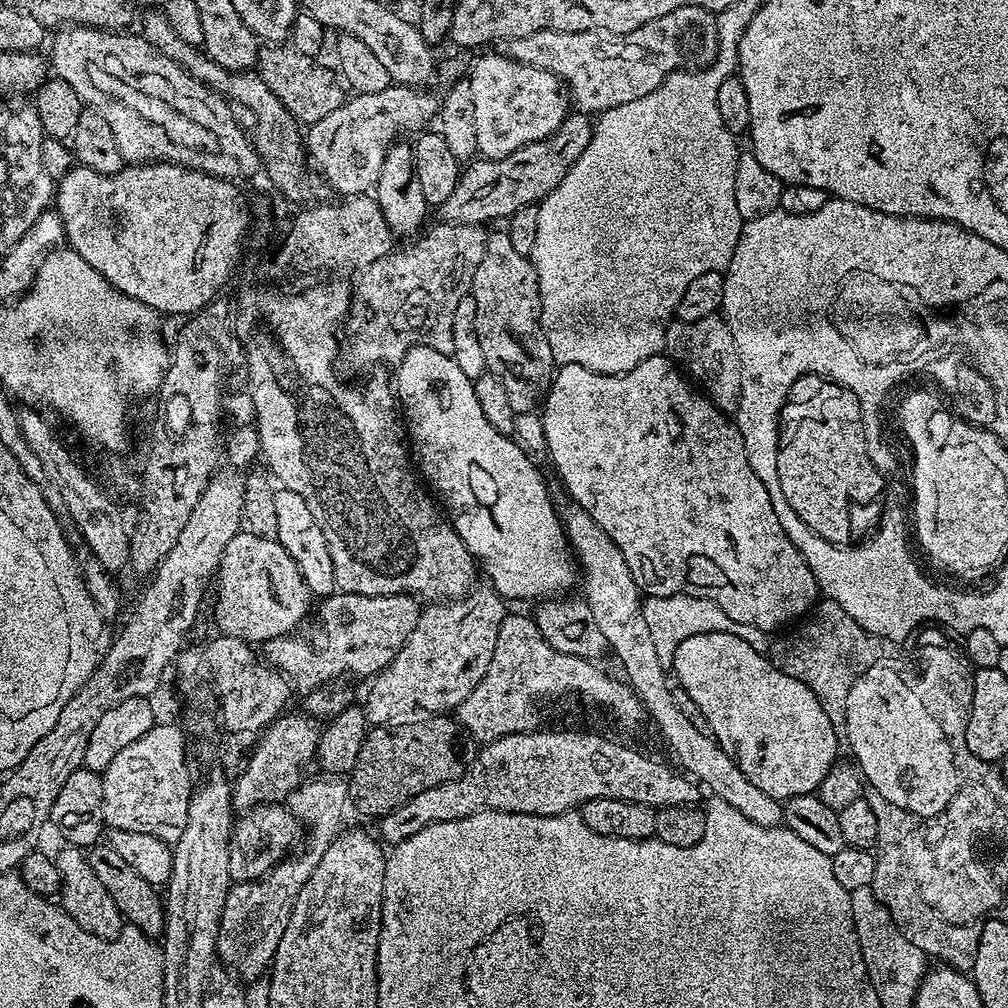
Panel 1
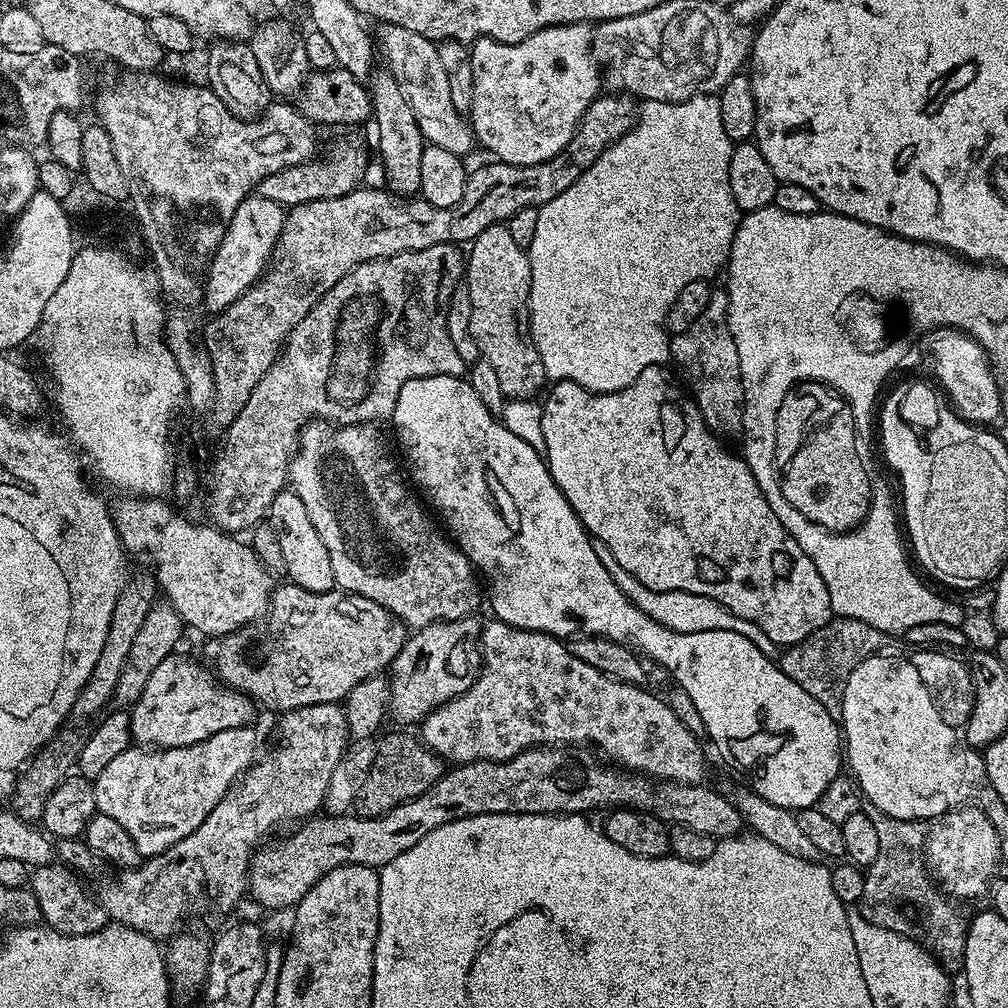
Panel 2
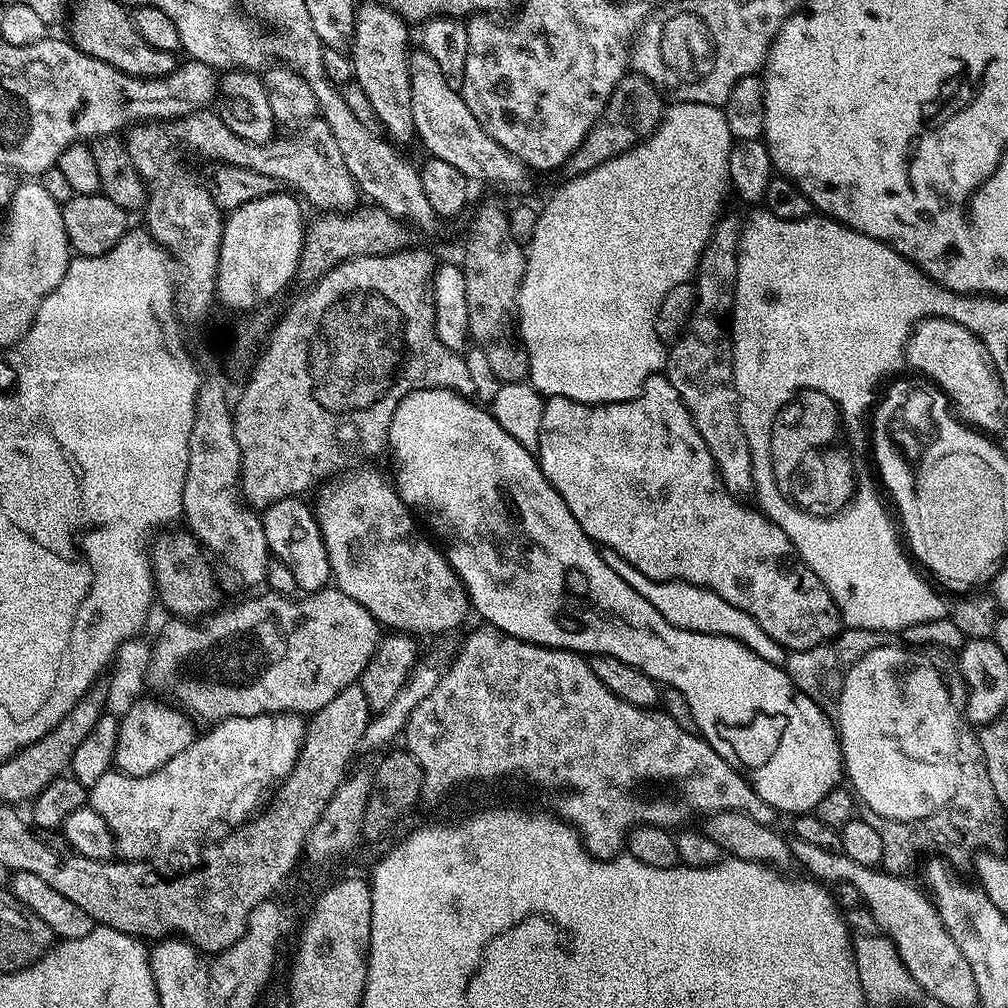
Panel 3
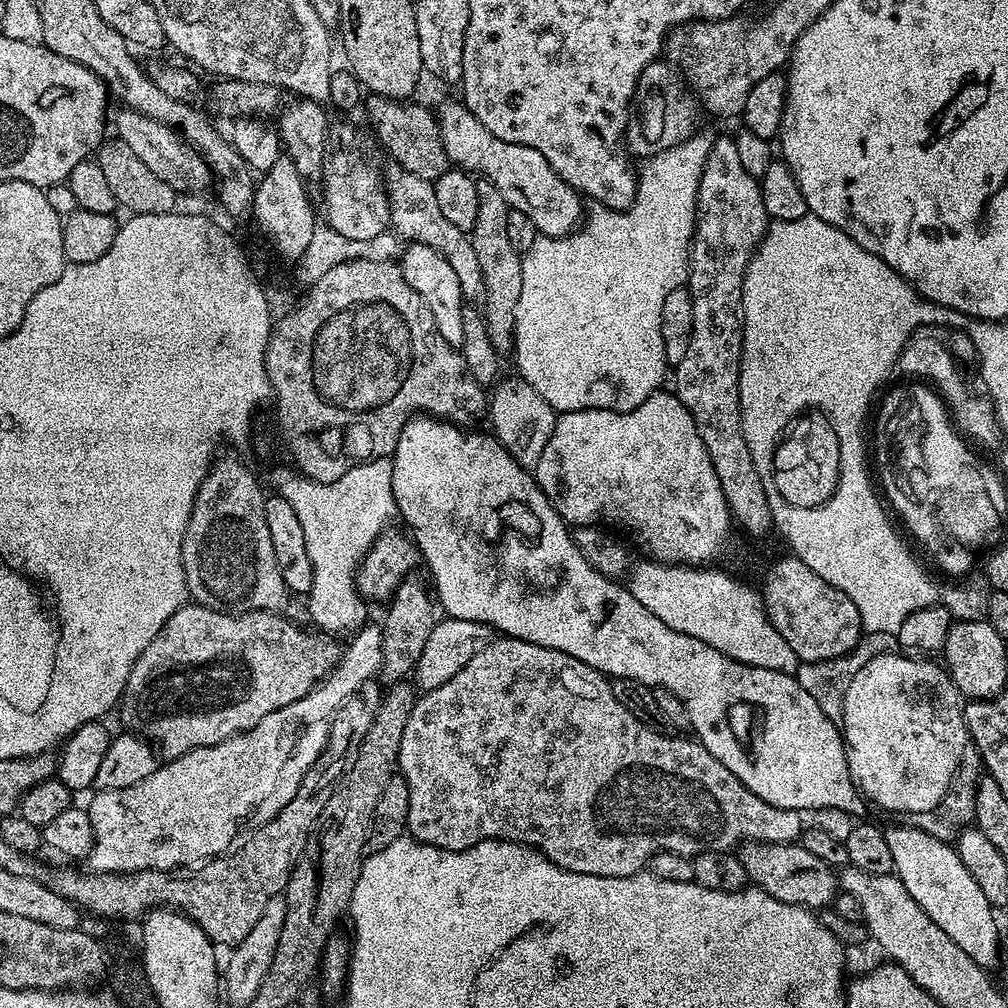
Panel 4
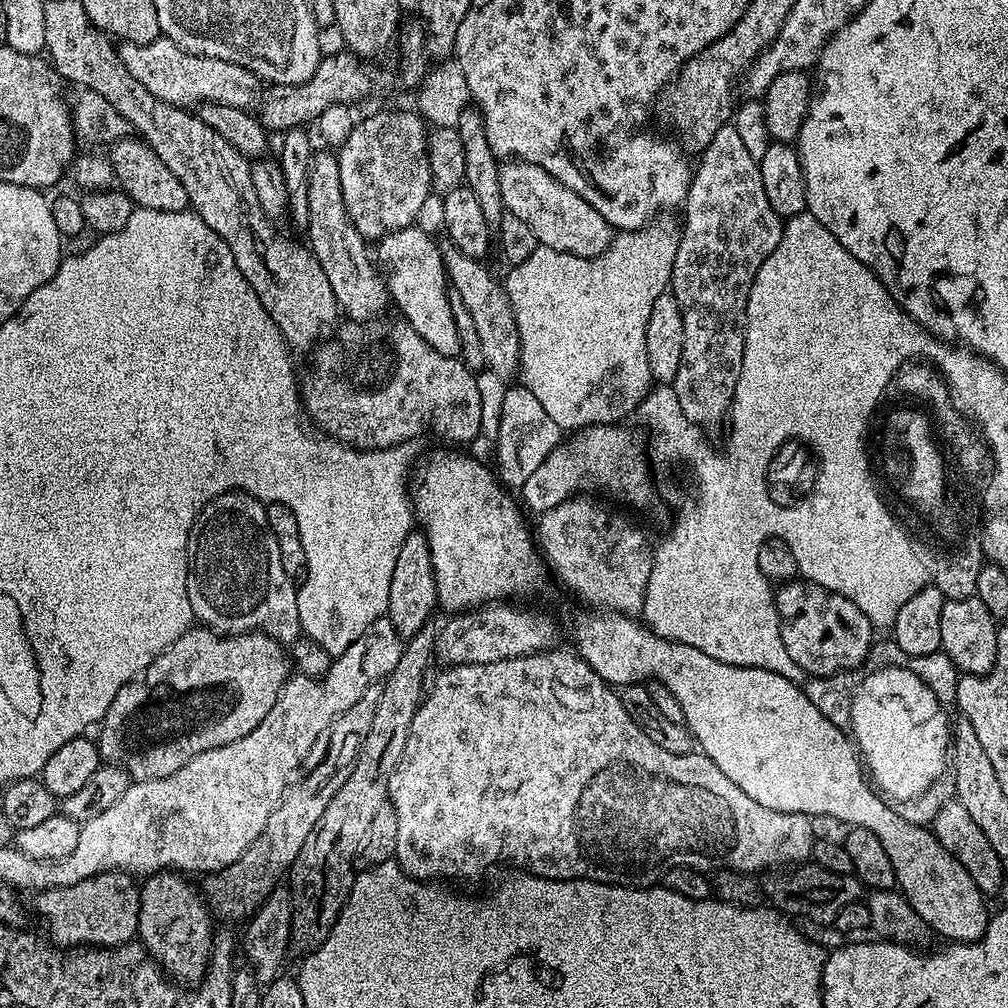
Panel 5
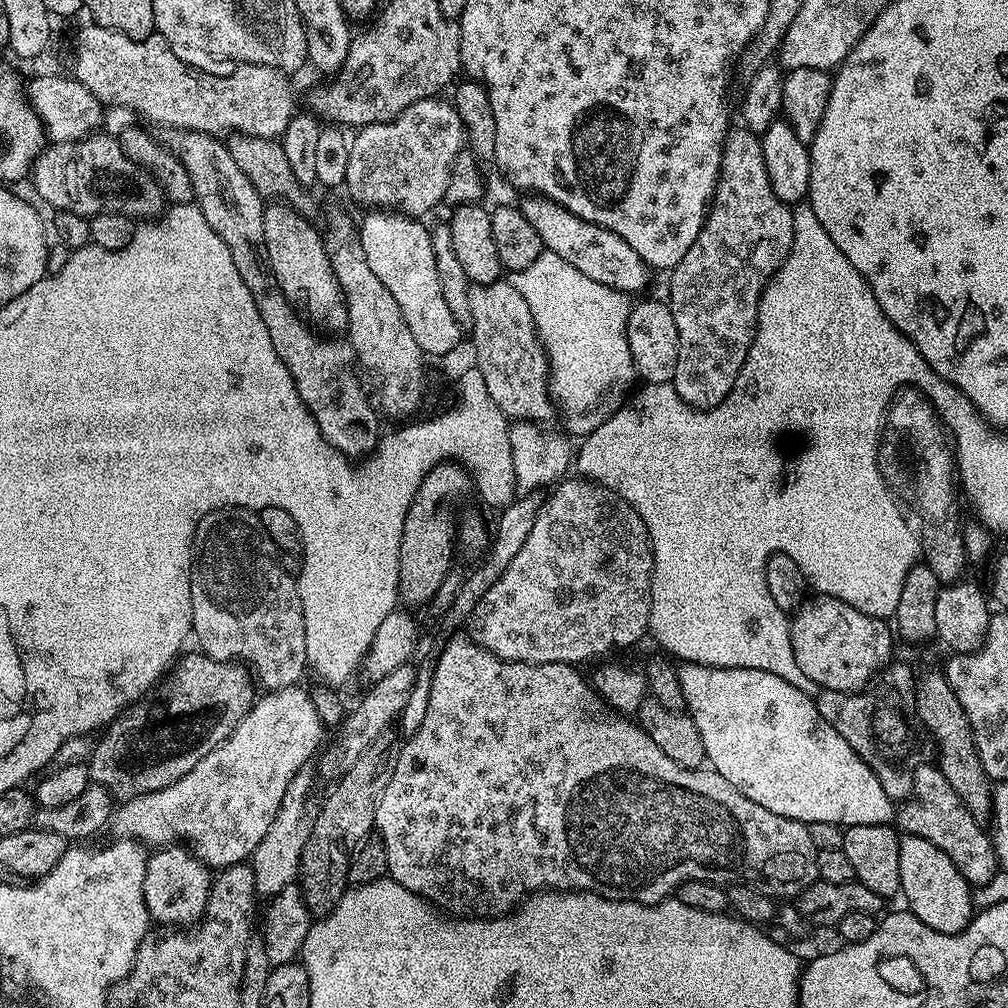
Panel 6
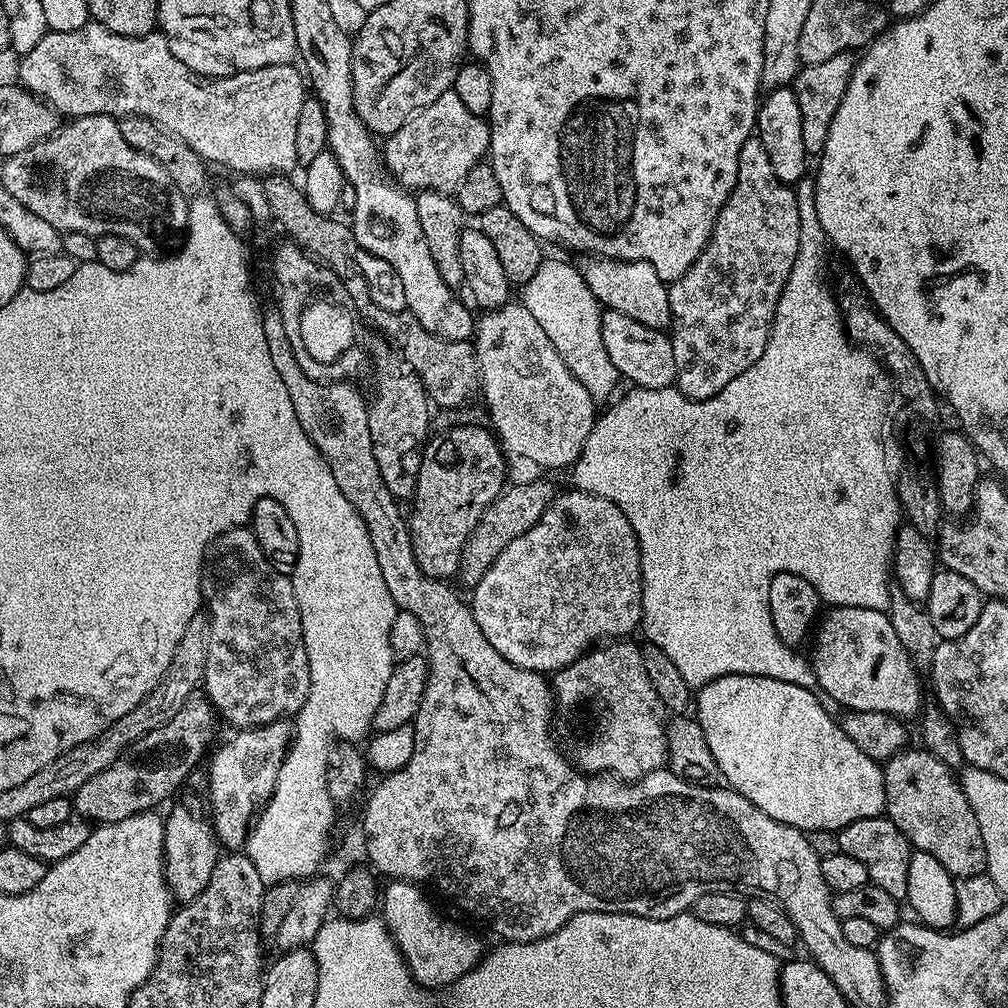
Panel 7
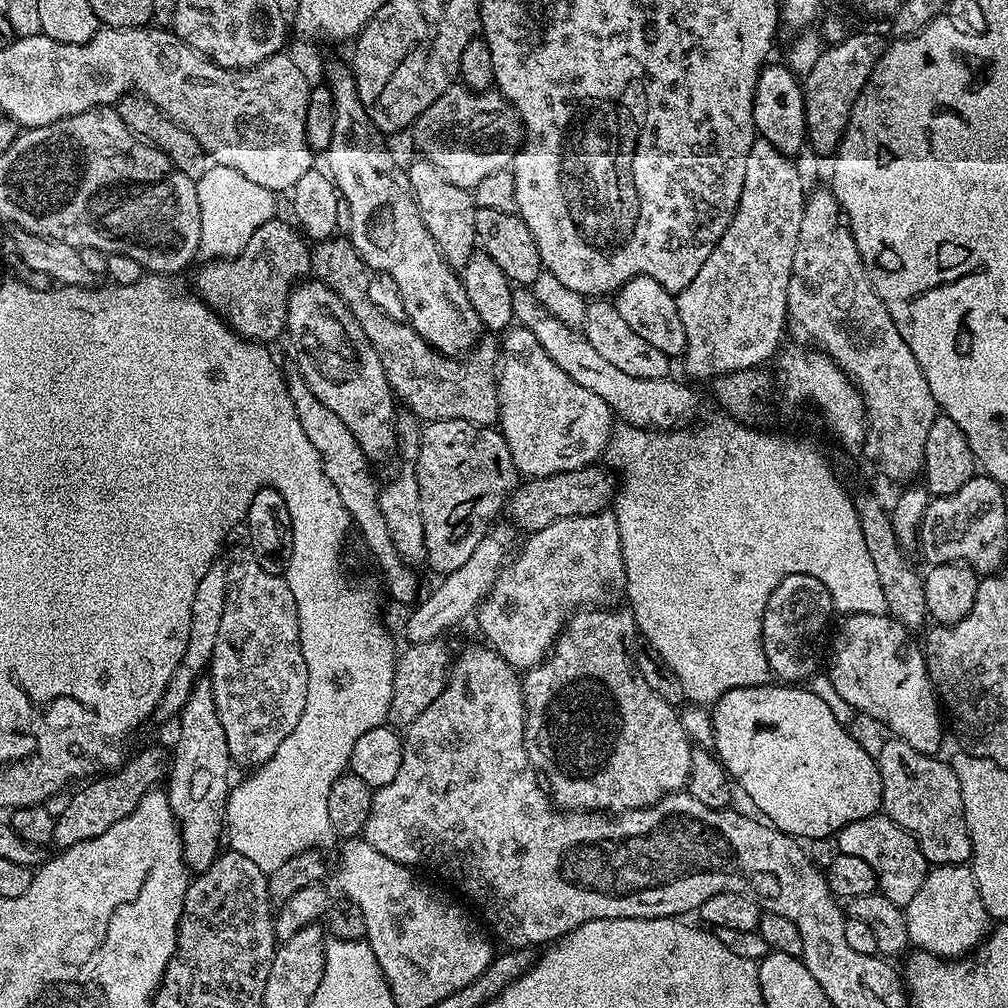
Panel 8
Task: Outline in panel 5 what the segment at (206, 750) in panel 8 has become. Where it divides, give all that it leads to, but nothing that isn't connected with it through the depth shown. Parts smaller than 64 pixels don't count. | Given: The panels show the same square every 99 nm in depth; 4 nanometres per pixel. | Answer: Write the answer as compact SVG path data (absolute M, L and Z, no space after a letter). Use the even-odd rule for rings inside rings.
M169 870L153 872L139 885L138 940L173 981L192 986L203 980L208 970L214 920L201 889L188 880L187 875Z

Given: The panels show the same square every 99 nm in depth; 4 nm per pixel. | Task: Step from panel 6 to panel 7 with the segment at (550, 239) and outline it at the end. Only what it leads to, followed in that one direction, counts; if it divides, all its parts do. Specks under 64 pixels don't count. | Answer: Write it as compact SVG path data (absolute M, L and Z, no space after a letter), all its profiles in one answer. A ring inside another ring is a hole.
M588 258L582 264L586 286L600 301L605 309L626 314L626 318L634 318L644 326L667 329L672 323L670 314L670 298L668 284L658 278L658 270L646 262L637 260L605 260L603 258Z

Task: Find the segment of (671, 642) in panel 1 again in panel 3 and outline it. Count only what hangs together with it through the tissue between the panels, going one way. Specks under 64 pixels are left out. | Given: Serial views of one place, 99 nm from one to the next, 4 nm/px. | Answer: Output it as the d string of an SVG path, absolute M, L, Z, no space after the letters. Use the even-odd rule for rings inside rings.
M631 570L621 571L620 577L622 582L626 582L626 586L634 586L634 590L638 590L638 594L642 594L642 598L646 602L650 602L650 606L654 606L654 610L658 610L658 614L662 614L662 618L666 618L666 622L670 622L675 628L694 630L702 634L729 636L742 642L750 650L754 650L754 654L758 654L758 658L766 658L766 662L779 665L785 663L785 653L774 650L771 638L765 636L761 628L755 626L744 628L745 613L730 606L730 602L726 602L718 594L711 592L709 588L699 588L698 585L687 584L684 580L651 580L646 578L646 574Z

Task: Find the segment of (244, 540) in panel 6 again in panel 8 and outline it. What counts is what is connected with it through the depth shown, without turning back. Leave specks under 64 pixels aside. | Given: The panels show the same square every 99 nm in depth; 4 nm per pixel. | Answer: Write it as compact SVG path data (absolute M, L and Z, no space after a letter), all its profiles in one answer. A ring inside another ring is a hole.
M255 560L227 561L226 567L226 610L222 610L222 626L218 626L218 642L214 642L210 661L214 706L218 722L222 722L222 730L226 730L226 742L233 761L237 765L259 766L282 746L282 738L298 726L298 718L302 718L302 710L306 710L308 671L306 658L302 658L298 606L294 594L290 594L288 580L262 570Z

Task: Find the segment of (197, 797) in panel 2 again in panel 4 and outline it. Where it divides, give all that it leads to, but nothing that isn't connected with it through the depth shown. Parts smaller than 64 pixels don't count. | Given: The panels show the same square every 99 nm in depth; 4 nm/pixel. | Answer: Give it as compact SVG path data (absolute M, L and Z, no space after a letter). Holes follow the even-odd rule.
M365 623L349 639L353 640L343 649L336 669L319 681L310 694L298 698L298 702L290 702L290 706L282 706L282 710L266 714L262 722L237 736L214 746L190 750L177 760L161 763L154 774L150 774L150 778L142 778L142 782L134 782L134 786L97 791L96 797L86 804L92 823L92 849L86 858L87 871L122 873L184 870L227 853L233 847L232 839L248 823L261 826L281 815L298 794L302 778L328 745L332 717L351 696L355 696L371 681L368 680L371 676L375 677L380 671L384 630L379 623L372 623Z

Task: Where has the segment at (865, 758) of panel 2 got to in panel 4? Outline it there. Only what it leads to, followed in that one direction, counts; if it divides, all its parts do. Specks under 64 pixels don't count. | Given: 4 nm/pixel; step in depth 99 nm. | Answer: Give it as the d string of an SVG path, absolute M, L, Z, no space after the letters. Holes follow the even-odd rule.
M900 652L879 655L858 670L843 699L840 724L848 769L857 789L876 805L899 814L930 811L937 806L968 732L963 697L947 671L938 662L937 665L928 660L931 659L918 659Z

